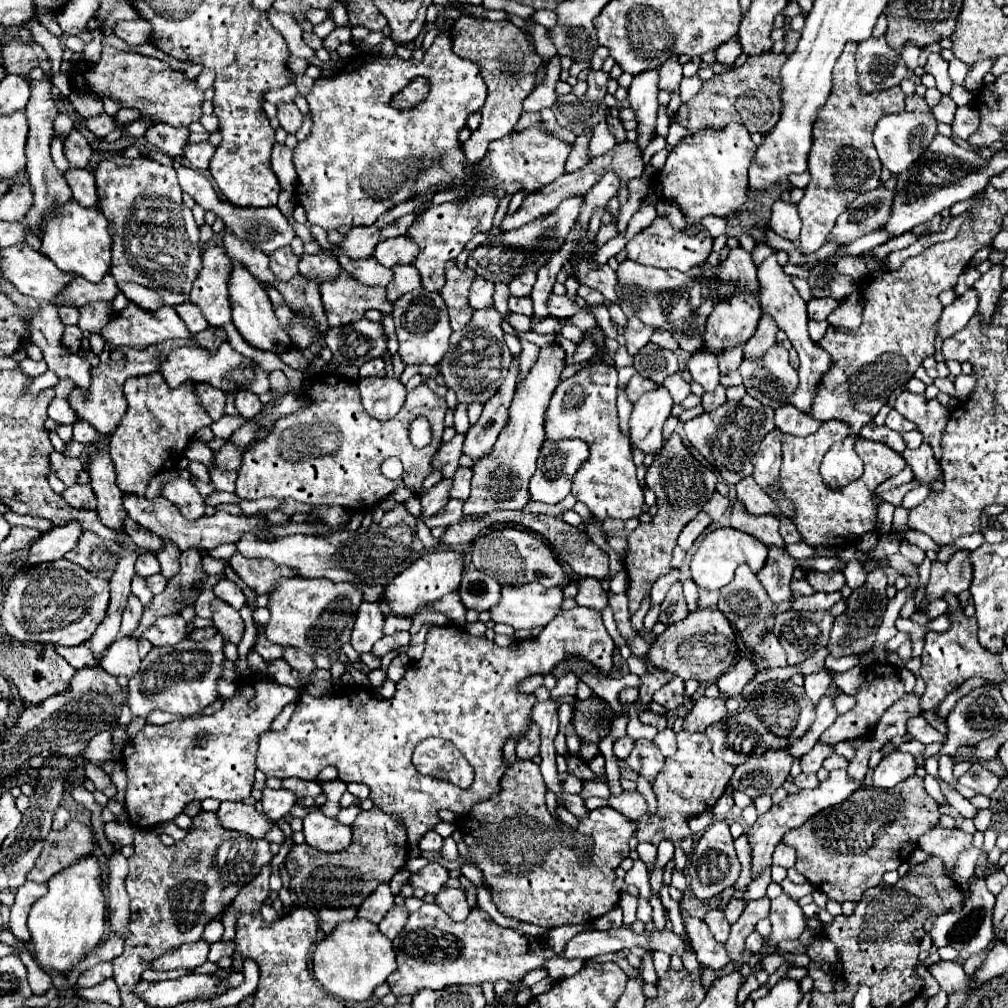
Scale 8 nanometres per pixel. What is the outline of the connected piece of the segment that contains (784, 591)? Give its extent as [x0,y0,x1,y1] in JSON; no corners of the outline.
[758,546,798,604]

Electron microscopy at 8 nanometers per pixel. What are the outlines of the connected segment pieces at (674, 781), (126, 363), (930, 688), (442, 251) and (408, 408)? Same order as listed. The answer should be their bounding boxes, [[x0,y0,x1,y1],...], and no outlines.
[[638,732,734,854],[70,336,198,434],[920,596,1004,710],[406,194,498,292],[236,374,448,510]]

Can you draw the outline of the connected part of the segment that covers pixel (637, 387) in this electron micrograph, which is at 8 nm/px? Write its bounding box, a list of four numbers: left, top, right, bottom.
[626,374,658,402]

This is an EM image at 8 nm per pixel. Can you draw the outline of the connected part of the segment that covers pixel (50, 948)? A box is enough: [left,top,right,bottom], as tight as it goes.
[28,856,106,976]

